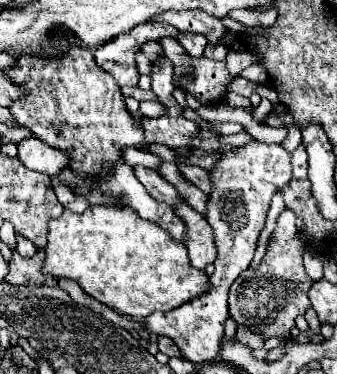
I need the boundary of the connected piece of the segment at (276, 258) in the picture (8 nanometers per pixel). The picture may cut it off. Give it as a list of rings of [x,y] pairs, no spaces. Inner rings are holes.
[[[284,211],[278,217],[276,231],[270,237],[268,251],[260,267],[246,269],[232,283],[228,305],[230,305],[230,315],[236,319],[236,323],[246,323],[250,329],[254,329],[266,339],[290,335],[294,319],[298,315],[304,315],[304,311],[310,305],[308,289],[312,285],[312,279],[304,271],[302,255],[304,255],[304,245],[298,239],[296,215],[292,211]]]

